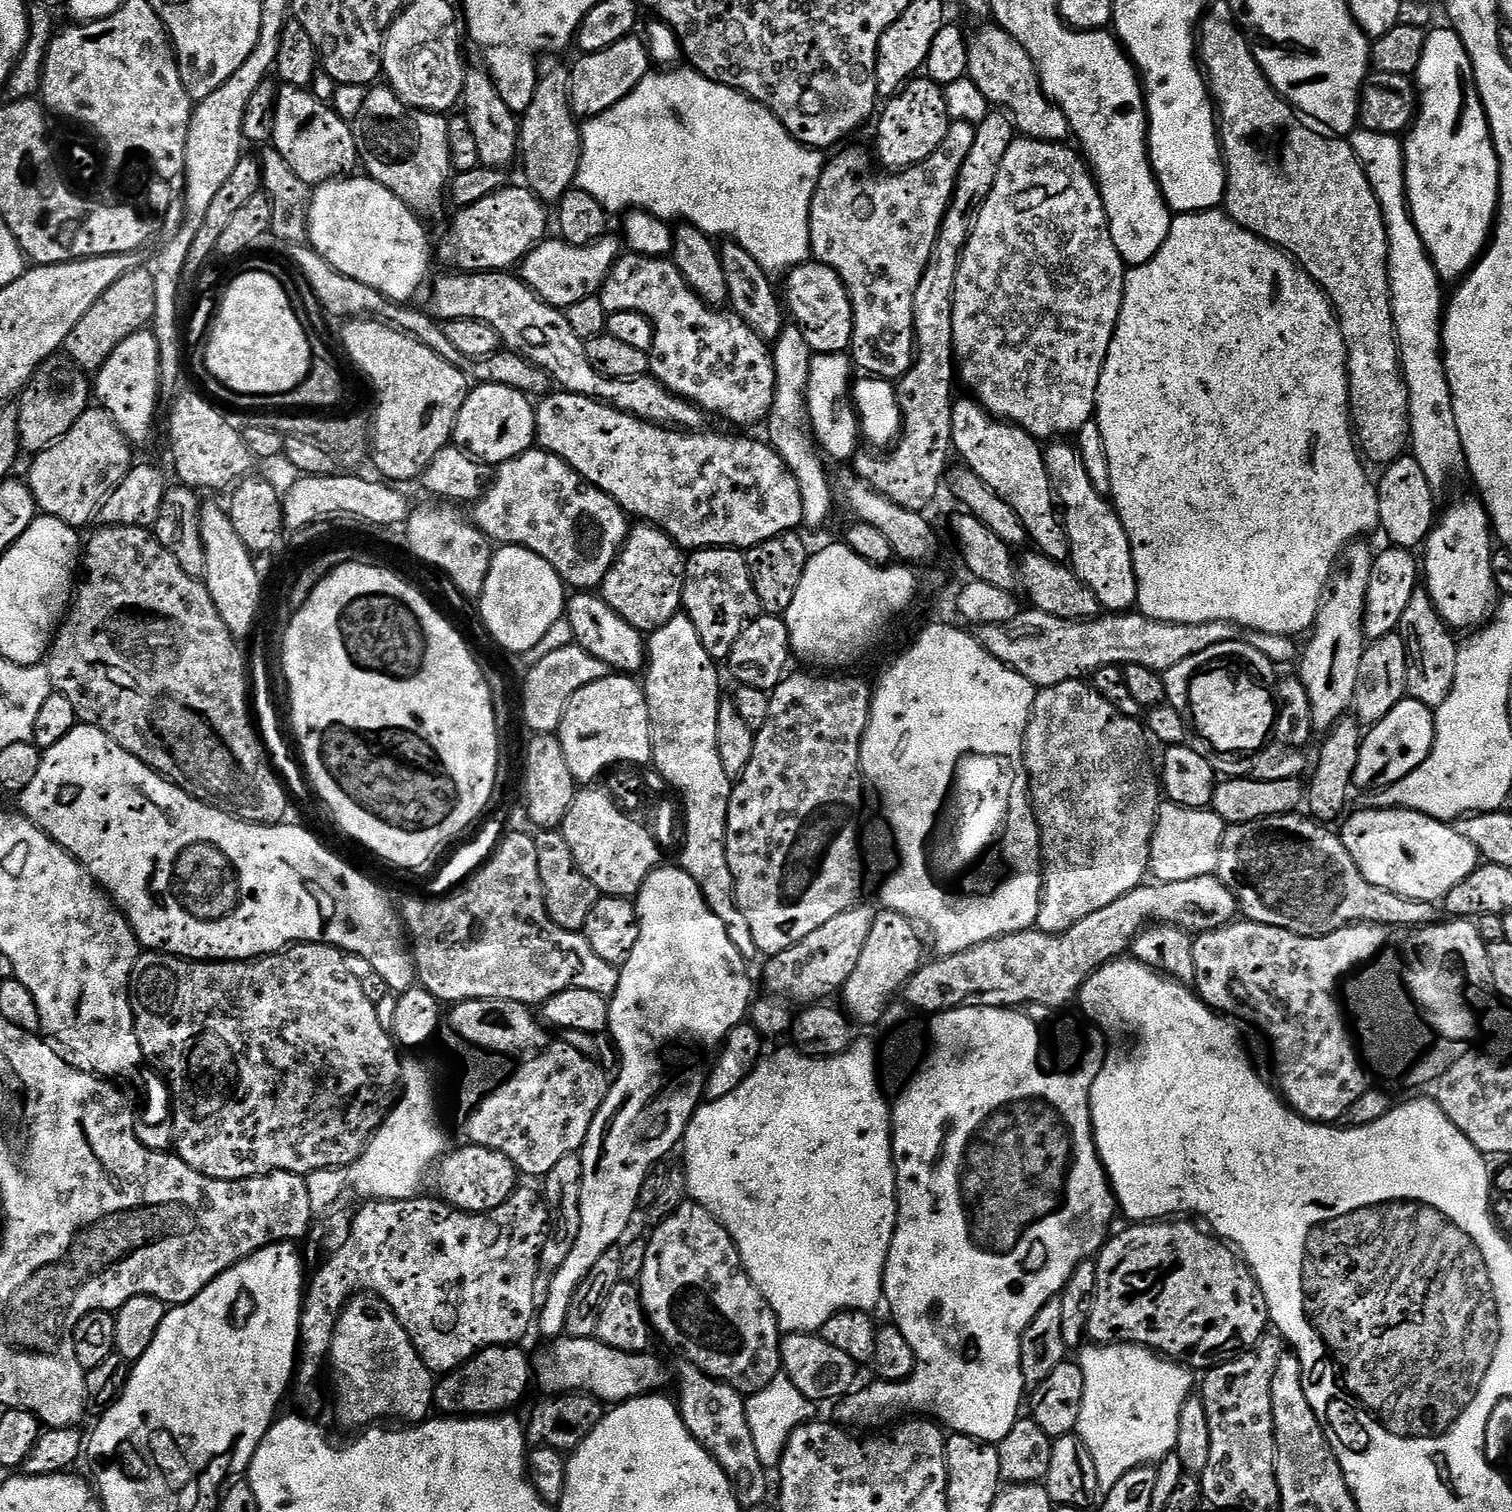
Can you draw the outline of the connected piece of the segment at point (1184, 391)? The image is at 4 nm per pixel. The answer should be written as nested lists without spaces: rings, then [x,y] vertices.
[[[1209,210],[1206,212],[1185,212],[1173,215],[1170,234],[1166,234],[1166,242],[1150,258],[1150,262],[1129,267],[1124,273],[1124,297],[1122,310],[1118,314],[1116,329],[1110,342],[1110,350],[1104,359],[1102,374],[1096,391],[1096,410],[1094,423],[1101,434],[1106,460],[1110,470],[1110,503],[1116,509],[1118,518],[1130,538],[1130,550],[1134,562],[1137,594],[1136,602],[1141,616],[1149,616],[1152,620],[1161,620],[1171,624],[1197,624],[1198,622],[1230,622],[1241,630],[1261,632],[1262,634],[1282,634],[1293,638],[1299,637],[1299,632],[1307,633],[1315,625],[1316,616],[1320,612],[1320,605],[1326,596],[1328,579],[1332,576],[1332,567],[1338,554],[1347,544],[1354,540],[1367,537],[1367,532],[1380,528],[1378,514],[1377,485],[1368,481],[1364,473],[1365,461],[1358,451],[1357,441],[1354,439],[1354,429],[1350,419],[1348,406],[1348,351],[1340,333],[1340,326],[1331,300],[1324,295],[1324,289],[1315,284],[1307,272],[1301,270],[1291,256],[1280,249],[1267,244],[1250,230],[1240,224],[1235,224],[1232,217],[1224,210]]]

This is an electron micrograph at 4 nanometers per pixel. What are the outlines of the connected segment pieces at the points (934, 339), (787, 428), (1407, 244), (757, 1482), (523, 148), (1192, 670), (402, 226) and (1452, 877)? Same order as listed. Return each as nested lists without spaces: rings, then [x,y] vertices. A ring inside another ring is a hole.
[[[989,111],[988,116],[976,125],[974,146],[971,148],[970,154],[966,154],[966,162],[962,162],[962,170],[956,179],[956,189],[950,198],[946,214],[942,218],[938,238],[934,242],[934,250],[930,254],[930,262],[926,262],[922,282],[918,282],[918,290],[914,290],[912,295],[914,298],[914,322],[912,324],[916,327],[914,359],[910,371],[905,376],[900,377],[895,385],[902,417],[902,435],[887,454],[861,451],[854,460],[854,465],[856,464],[854,472],[859,479],[865,480],[874,490],[878,490],[886,498],[898,502],[898,506],[904,506],[906,510],[911,512],[924,512],[935,502],[936,495],[940,492],[940,475],[948,468],[948,455],[951,457],[954,452],[952,446],[954,286],[958,278],[960,260],[964,257],[964,248],[968,245],[970,234],[978,222],[978,214],[982,214],[982,206],[986,206],[986,198],[990,198],[990,190],[994,190],[994,178],[998,178],[1002,158],[1006,158],[1006,150],[1010,150],[1013,139],[1014,125],[1003,111]]]
[[[795,326],[785,327],[780,339],[775,341],[772,361],[776,371],[776,400],[772,403],[772,413],[766,421],[766,440],[780,455],[782,462],[786,462],[790,474],[794,474],[798,482],[798,491],[802,493],[804,524],[807,527],[820,528],[832,512],[834,493],[830,483],[830,472],[824,469],[824,464],[820,461],[821,453],[814,439],[812,424],[808,420],[808,379],[813,355],[806,346],[799,328]]]
[[[1365,128],[1352,133],[1350,143],[1356,161],[1362,166],[1374,194],[1378,198],[1378,206],[1382,210],[1382,218],[1388,235],[1388,285],[1392,295],[1392,321],[1396,331],[1396,345],[1400,347],[1400,371],[1404,373],[1404,381],[1408,387],[1408,423],[1410,425],[1410,454],[1422,466],[1422,474],[1426,474],[1426,482],[1430,482],[1433,493],[1440,491],[1452,480],[1455,472],[1463,473],[1466,465],[1464,451],[1458,434],[1458,426],[1454,422],[1452,409],[1452,391],[1448,385],[1448,375],[1444,369],[1442,355],[1442,321],[1446,307],[1446,292],[1442,287],[1440,275],[1432,264],[1432,258],[1424,249],[1422,238],[1412,221],[1412,212],[1408,209],[1408,191],[1406,190],[1406,166],[1404,165],[1404,146],[1399,135],[1378,134]]]
[[[684,1362],[679,1366],[681,1368],[676,1372],[676,1384],[680,1387],[678,1407],[686,1430],[690,1430],[692,1437],[716,1459],[718,1466],[722,1466],[741,1509],[758,1507],[768,1496],[770,1472],[759,1461],[757,1447],[747,1425],[745,1397],[726,1382],[698,1370],[696,1364]]]
[[[548,54],[538,68],[534,98],[519,117],[519,159],[524,159],[524,180],[531,192],[549,206],[560,203],[576,183],[576,171],[580,165],[580,130],[577,117],[572,114],[572,74],[569,65],[560,58]]]
[[[1196,657],[1186,658],[1162,674],[1163,682],[1178,682],[1170,686],[1189,684],[1189,715],[1199,734],[1216,750],[1226,754],[1234,752],[1256,753],[1267,743],[1276,722],[1276,703],[1273,693],[1238,672],[1231,672],[1216,664],[1199,669]]]
[[[364,174],[351,178],[328,180],[311,189],[308,201],[308,244],[334,270],[378,290],[388,300],[407,305],[416,296],[416,291],[429,279],[428,267],[432,264],[432,252],[428,249],[428,232],[420,225],[421,217],[398,198],[386,186]]]
[[[1366,808],[1360,812],[1345,815],[1338,828],[1340,840],[1350,850],[1350,858],[1362,870],[1366,882],[1374,882],[1374,886],[1382,886],[1382,890],[1390,890],[1394,894],[1402,894],[1411,900],[1443,901],[1444,896],[1462,882],[1462,878],[1470,878],[1470,874],[1481,863],[1480,851],[1462,834],[1456,832],[1451,823],[1435,820],[1421,812],[1412,812],[1408,808]]]

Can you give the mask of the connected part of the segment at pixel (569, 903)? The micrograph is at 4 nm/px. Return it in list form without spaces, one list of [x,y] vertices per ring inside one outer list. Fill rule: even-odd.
[[[540,830],[535,833],[534,839],[538,846],[538,874],[542,878],[542,890],[546,910],[550,918],[562,930],[567,932],[583,933],[586,918],[590,918],[590,910],[594,910],[594,902],[598,902],[602,893],[582,870],[578,870],[578,862],[574,862],[574,853],[566,843],[563,831]]]

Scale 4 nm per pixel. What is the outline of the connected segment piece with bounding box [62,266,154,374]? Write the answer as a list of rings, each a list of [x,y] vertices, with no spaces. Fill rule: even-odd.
[[[147,267],[132,268],[110,290],[82,314],[78,326],[70,330],[70,334],[64,339],[63,355],[73,360],[82,371],[95,374],[101,366],[114,354],[118,342],[126,342],[130,334],[145,331],[151,325],[154,318],[154,278]]]

